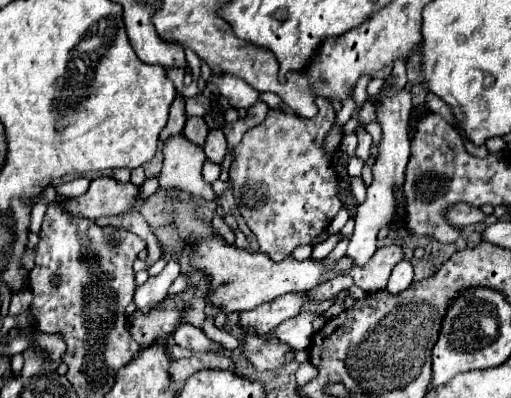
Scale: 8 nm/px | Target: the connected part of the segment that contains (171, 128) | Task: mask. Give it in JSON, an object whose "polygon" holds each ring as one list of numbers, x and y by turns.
{"polygon":[[178,96,176,102,170,106,170,118,168,118,168,124,164,126,164,130,160,132,160,140,166,142,168,138,176,136,182,132,186,124,186,110,184,110,184,98]]}

